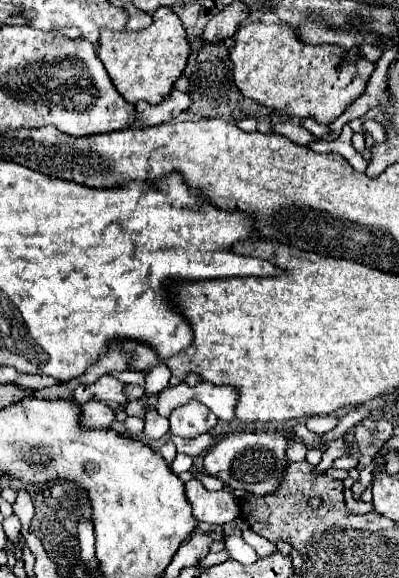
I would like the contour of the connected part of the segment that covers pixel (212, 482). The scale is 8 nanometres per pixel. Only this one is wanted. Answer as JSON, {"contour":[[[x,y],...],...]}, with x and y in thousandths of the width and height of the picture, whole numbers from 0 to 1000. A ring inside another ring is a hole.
{"contour":[[[496,818],[489,822],[489,825],[499,829],[511,839],[511,843],[524,849],[549,849],[561,843],[556,832],[516,818]]]}

